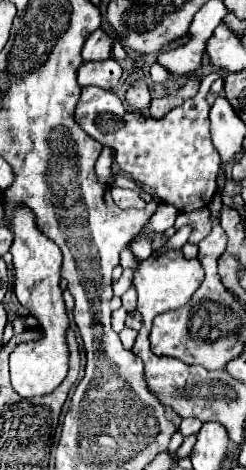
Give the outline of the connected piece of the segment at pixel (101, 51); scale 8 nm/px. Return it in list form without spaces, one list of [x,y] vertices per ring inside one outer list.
[[[94,31],[82,49],[82,59],[84,61],[106,61],[110,59],[110,51],[112,51],[112,39],[102,31]]]

